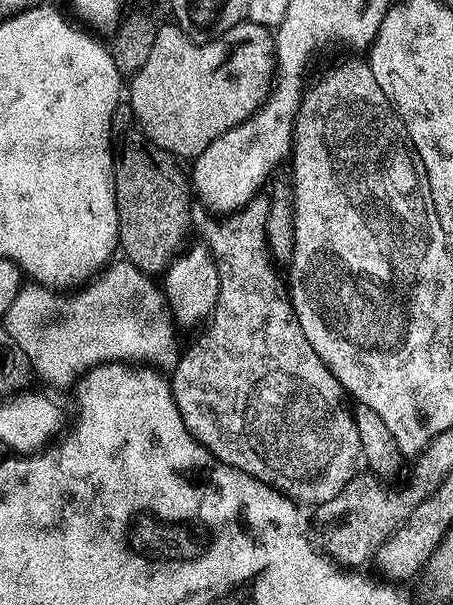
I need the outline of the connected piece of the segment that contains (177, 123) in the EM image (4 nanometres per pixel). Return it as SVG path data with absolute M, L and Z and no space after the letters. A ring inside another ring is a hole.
M248 20L241 22L235 28L231 28L227 32L223 32L218 38L211 38L207 42L194 42L193 39L187 37L176 24L168 24L169 26L161 26L155 36L155 44L151 44L151 56L147 56L147 64L143 64L143 68L139 68L132 74L127 82L127 105L133 110L133 122L142 130L144 137L153 145L161 150L166 150L168 154L172 154L178 160L192 160L201 155L203 148L207 148L207 144L211 144L211 140L219 140L219 136L223 136L231 128L235 128L239 124L243 124L243 120L247 120L253 115L259 107L265 102L265 98L269 95L269 87L273 84L273 75L275 73L275 59L273 56L273 39L274 35L268 29Z

